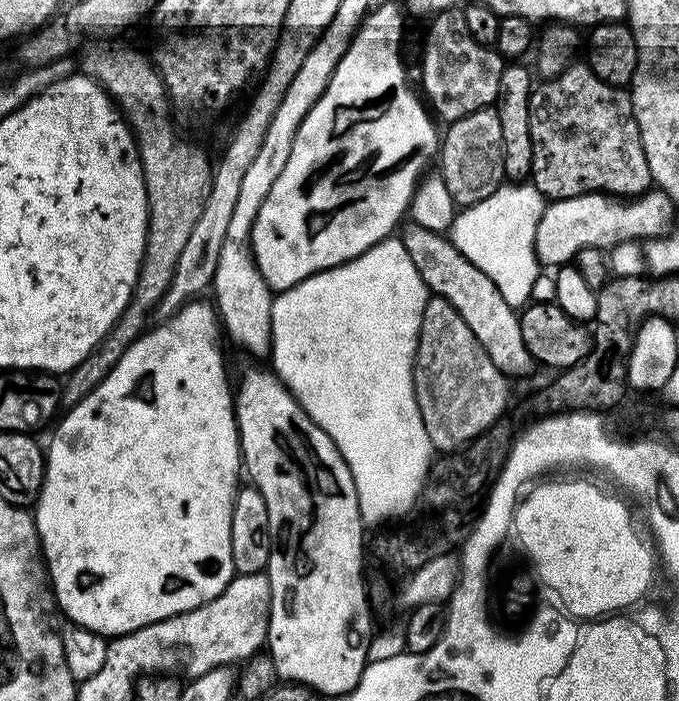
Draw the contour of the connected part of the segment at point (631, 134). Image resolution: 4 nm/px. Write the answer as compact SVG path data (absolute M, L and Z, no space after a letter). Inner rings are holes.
M573 62L564 71L543 82L537 83L532 89L532 97L528 100L530 106L530 142L534 146L534 158L532 159L532 175L530 183L538 189L549 201L562 198L574 198L587 192L603 192L610 196L621 198L639 198L653 187L654 181L650 174L650 166L646 162L646 150L642 146L642 138L638 130L636 116L632 113L632 97L623 87L608 84L589 67L587 63Z

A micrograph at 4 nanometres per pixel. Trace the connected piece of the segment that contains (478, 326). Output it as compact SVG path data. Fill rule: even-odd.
M409 223L407 227L403 229L405 232L402 232L402 239L410 254L410 262L414 262L422 282L428 287L432 296L441 296L443 300L450 302L450 306L454 306L454 310L458 310L458 314L462 314L462 322L466 322L466 326L470 326L474 338L478 338L482 350L486 350L486 354L490 354L494 366L498 366L498 370L509 378L520 376L528 367L533 367L534 361L526 350L526 342L522 342L522 326L517 309L511 308L506 302L506 298L502 298L502 294L498 294L498 286L494 286L494 282L490 282L490 278L486 278L486 274L482 274L482 270L478 270L478 266L474 266L467 260L452 245L451 239L447 235L434 230L426 230L414 223Z

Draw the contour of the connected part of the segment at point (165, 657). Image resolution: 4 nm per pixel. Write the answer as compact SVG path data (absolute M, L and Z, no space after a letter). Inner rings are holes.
M267 573L235 575L218 598L212 599L192 611L183 612L149 625L148 642L156 646L156 654L150 656L147 661L150 671L152 674L166 674L173 671L172 668L181 662L181 654L184 651L186 651L187 675L192 678L208 673L212 669L235 665L234 662L247 661L259 653L267 643L271 605L270 582Z

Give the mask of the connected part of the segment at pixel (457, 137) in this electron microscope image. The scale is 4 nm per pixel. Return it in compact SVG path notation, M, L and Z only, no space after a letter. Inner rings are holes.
M495 111L476 112L447 125L448 133L442 136L438 149L440 168L438 175L446 182L450 198L458 206L471 206L490 198L505 183L504 159L502 158L502 130Z

